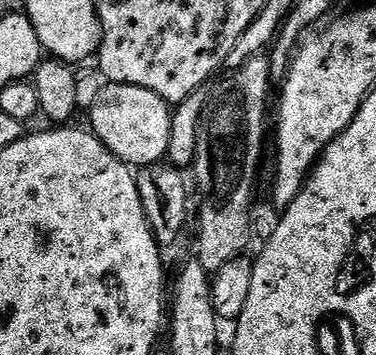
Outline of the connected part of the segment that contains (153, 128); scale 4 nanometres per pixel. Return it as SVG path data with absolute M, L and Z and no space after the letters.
M107 82L98 90L90 107L90 126L94 136L126 165L134 169L159 164L170 150L171 108L155 92L130 84Z

